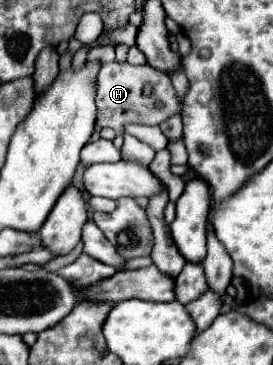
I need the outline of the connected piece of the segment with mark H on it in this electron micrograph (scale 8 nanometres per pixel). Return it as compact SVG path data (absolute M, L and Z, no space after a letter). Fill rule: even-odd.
M112 61L102 65L98 73L98 87L96 87L96 123L100 127L112 127L116 131L122 131L128 123L144 123L144 125L160 125L172 115L180 113L180 101L176 97L176 91L172 87L170 77L164 71L152 69L148 63L144 65L128 65ZM144 87L150 89L148 95L144 95Z

